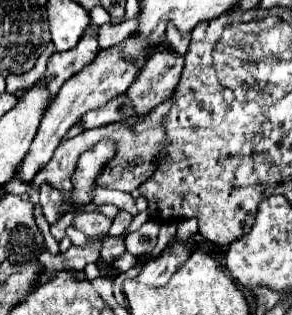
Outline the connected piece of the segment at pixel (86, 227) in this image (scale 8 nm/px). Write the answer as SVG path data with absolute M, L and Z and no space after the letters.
M79 212L75 214L73 226L87 236L97 236L97 234L107 234L111 228L111 220L103 216L101 212Z

